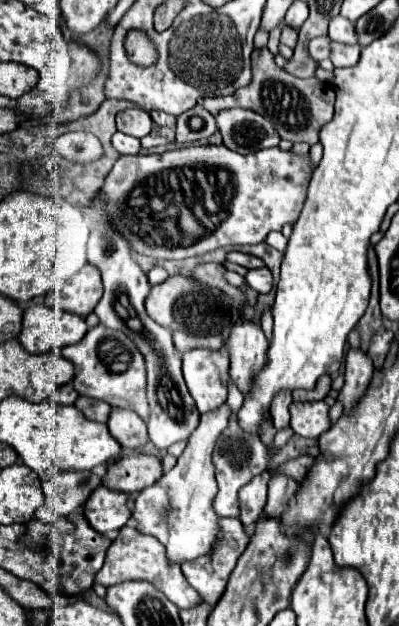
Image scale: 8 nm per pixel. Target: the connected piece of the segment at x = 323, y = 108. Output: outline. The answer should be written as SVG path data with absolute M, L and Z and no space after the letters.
M263 48L255 50L251 56L251 68L253 68L253 80L243 90L237 90L231 96L219 96L219 98L205 98L203 108L211 114L217 114L225 108L249 108L257 114L269 118L279 132L281 140L289 140L293 144L307 142L309 146L319 142L319 130L333 118L333 104L335 104L335 88L327 82L321 82L317 78L301 80L285 72L275 64L275 56Z

